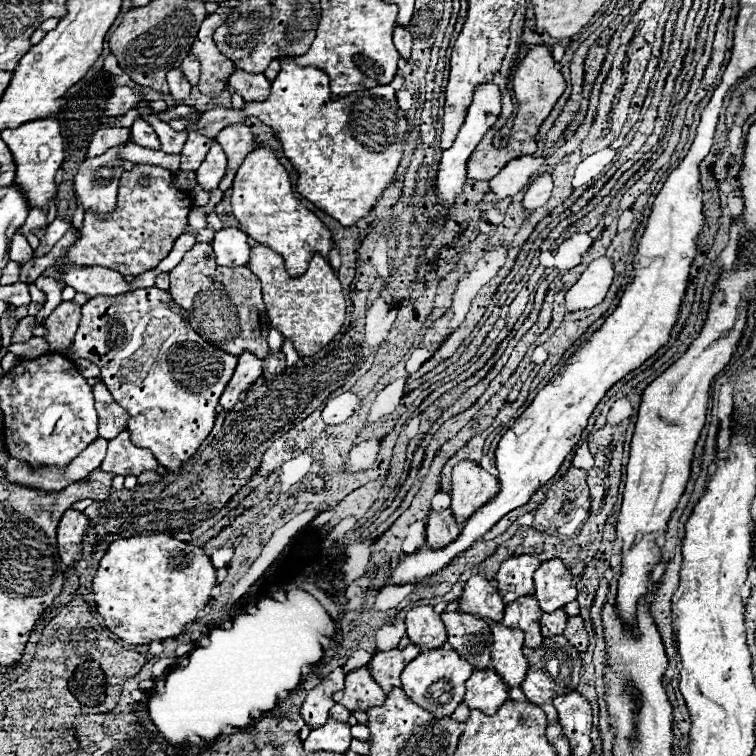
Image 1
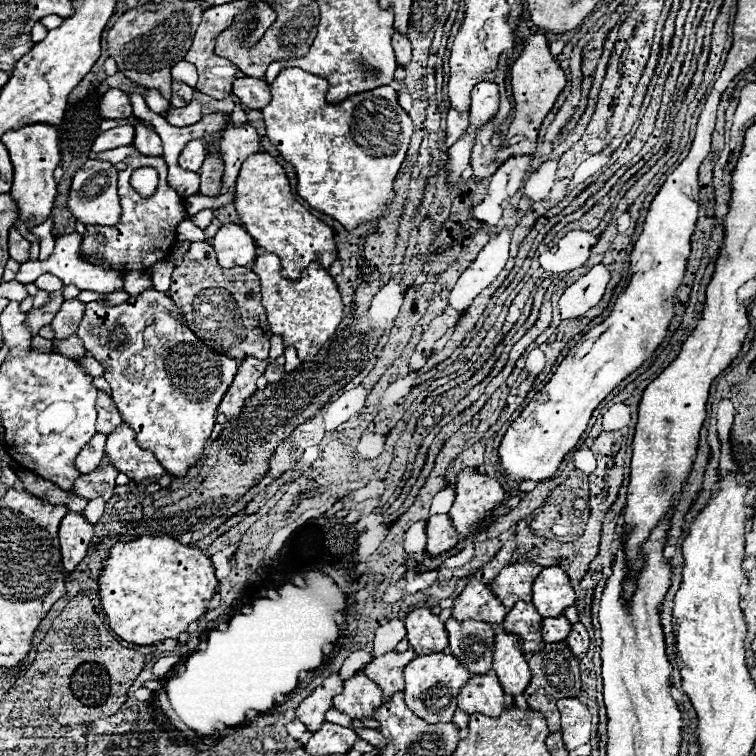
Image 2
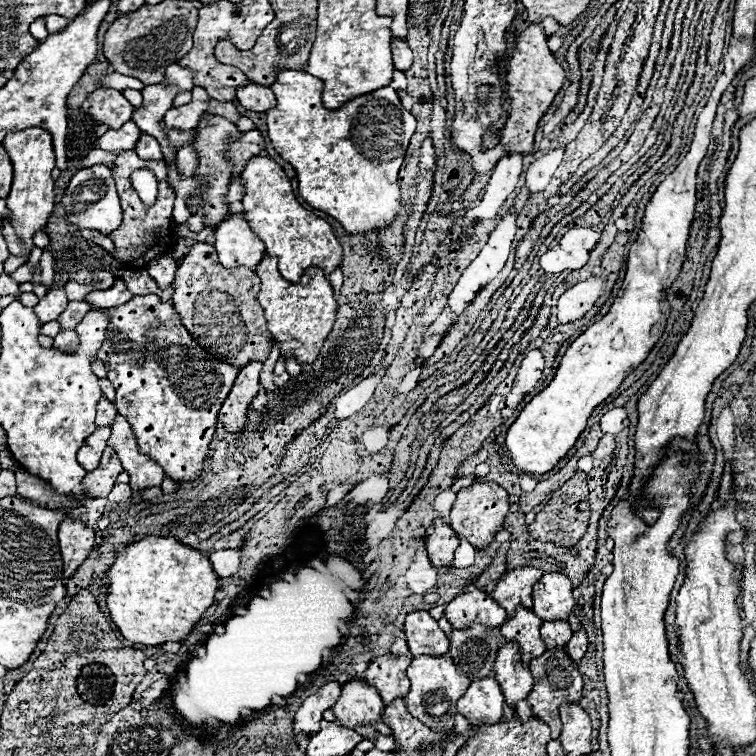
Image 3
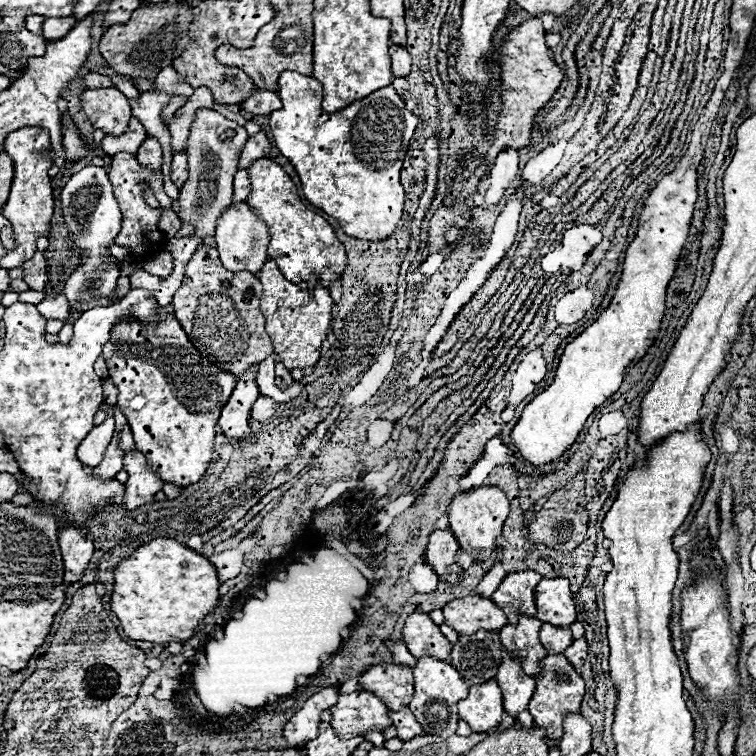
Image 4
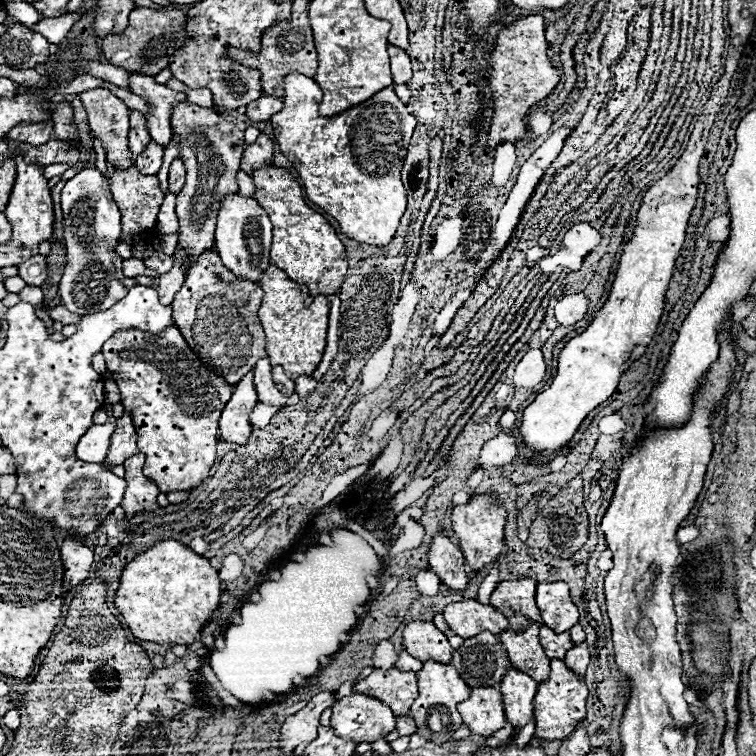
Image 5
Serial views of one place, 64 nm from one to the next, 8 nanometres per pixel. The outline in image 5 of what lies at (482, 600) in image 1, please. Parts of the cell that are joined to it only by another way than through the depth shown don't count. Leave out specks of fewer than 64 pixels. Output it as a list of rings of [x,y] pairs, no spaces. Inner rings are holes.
[[[476,600],[450,604],[444,608],[442,614],[450,630],[456,632],[460,638],[470,638],[484,630],[498,634],[508,628],[508,620],[506,616],[502,616],[502,612],[498,612],[490,604],[480,604]]]

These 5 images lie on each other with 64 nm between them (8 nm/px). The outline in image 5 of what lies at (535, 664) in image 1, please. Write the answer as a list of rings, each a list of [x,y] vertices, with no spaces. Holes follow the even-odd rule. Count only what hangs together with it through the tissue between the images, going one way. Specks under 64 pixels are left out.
[[[552,660],[550,662],[550,678],[538,686],[538,692],[534,696],[534,716],[536,716],[536,738],[542,740],[564,740],[574,732],[576,724],[580,724],[586,718],[586,698],[588,698],[588,688],[576,676],[572,670],[566,668],[562,660]]]

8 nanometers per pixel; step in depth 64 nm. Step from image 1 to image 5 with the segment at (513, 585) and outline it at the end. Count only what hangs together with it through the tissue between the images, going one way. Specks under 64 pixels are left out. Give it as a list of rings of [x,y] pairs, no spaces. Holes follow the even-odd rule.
[[[532,578],[504,580],[492,592],[490,604],[510,620],[510,630],[522,632],[532,622],[540,626],[544,624],[534,594],[536,594],[536,580]]]

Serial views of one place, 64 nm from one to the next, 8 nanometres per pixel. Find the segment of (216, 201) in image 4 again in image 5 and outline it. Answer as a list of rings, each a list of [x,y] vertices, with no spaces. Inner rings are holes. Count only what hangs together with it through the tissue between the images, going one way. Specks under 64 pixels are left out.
[[[178,102],[170,116],[172,134],[180,144],[178,158],[184,162],[188,176],[182,192],[176,200],[176,214],[178,214],[178,246],[188,254],[186,264],[182,266],[188,272],[200,254],[212,250],[214,246],[214,226],[216,226],[216,212],[220,208],[220,200],[226,194],[238,192],[236,174],[240,172],[240,160],[244,152],[242,136],[244,132],[238,130],[236,124],[224,120],[212,108],[200,108],[190,102]]]

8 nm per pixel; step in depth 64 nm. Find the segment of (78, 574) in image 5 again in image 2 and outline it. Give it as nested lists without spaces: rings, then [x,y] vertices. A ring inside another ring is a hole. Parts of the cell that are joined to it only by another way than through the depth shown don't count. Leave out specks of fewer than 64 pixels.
[[[68,512],[68,516],[60,522],[58,540],[60,540],[62,564],[66,572],[76,570],[76,566],[82,562],[88,544],[92,542],[92,536],[94,536],[94,526],[88,524],[86,518],[82,518],[76,512]]]

